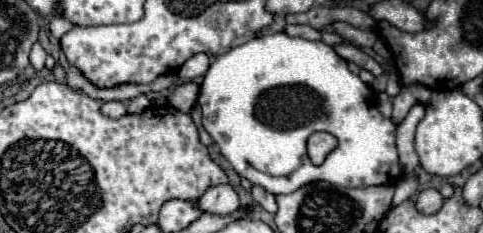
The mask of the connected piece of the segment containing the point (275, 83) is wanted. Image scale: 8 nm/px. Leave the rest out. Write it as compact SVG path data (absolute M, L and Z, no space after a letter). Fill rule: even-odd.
M279 31L231 47L227 53L211 59L197 101L203 111L203 127L219 145L221 155L241 177L273 195L291 193L315 181L327 181L339 187L373 187L391 185L401 177L395 145L397 125L381 115L375 105L373 89L351 73L347 61L339 59L335 49L323 41L289 37ZM315 131L327 131L337 139L337 147L321 165L311 163L305 147L309 135Z

